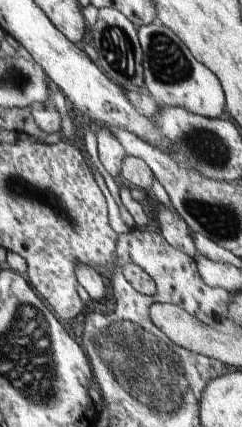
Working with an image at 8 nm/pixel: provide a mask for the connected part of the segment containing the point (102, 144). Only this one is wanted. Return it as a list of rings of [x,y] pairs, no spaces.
[[[99,125],[95,127],[95,135],[98,140],[98,157],[105,170],[115,179],[120,179],[123,173],[122,165],[127,153],[114,138],[114,134],[110,134],[107,125]]]

